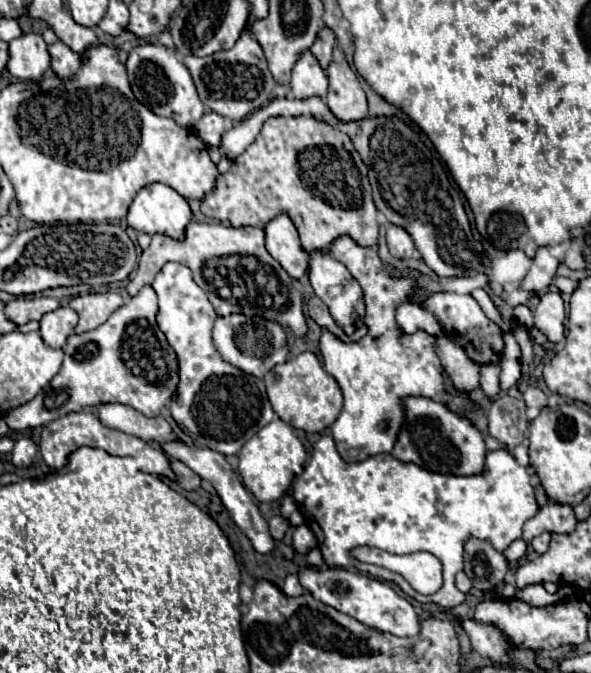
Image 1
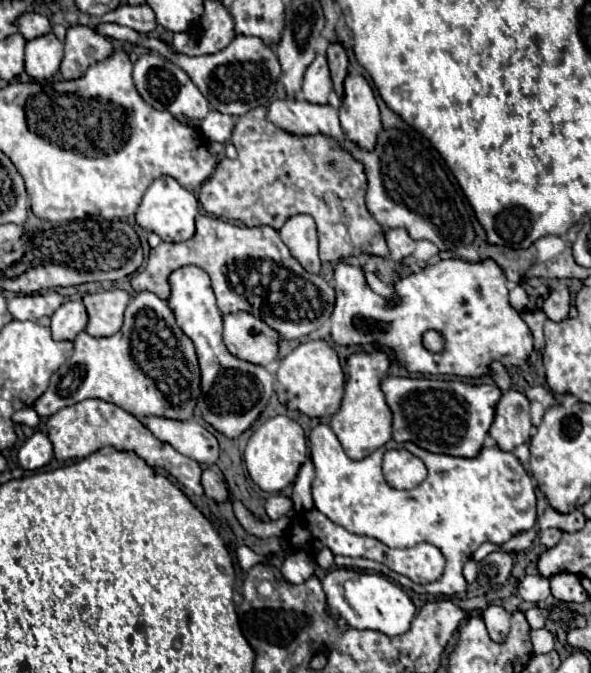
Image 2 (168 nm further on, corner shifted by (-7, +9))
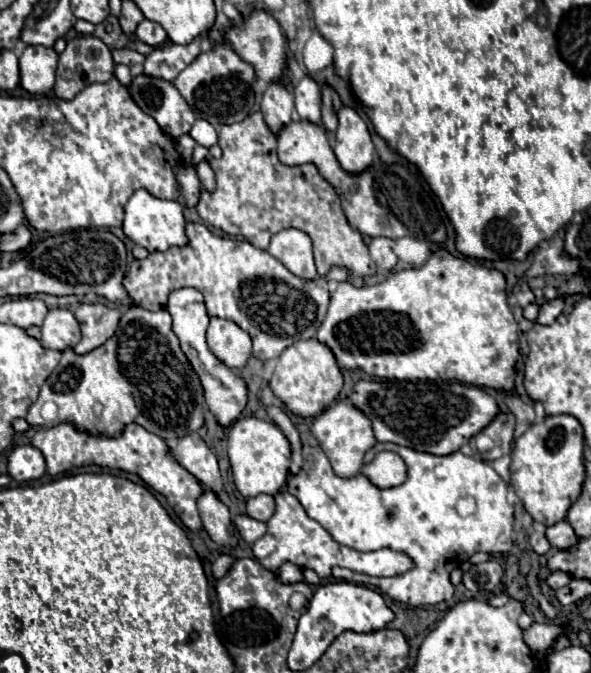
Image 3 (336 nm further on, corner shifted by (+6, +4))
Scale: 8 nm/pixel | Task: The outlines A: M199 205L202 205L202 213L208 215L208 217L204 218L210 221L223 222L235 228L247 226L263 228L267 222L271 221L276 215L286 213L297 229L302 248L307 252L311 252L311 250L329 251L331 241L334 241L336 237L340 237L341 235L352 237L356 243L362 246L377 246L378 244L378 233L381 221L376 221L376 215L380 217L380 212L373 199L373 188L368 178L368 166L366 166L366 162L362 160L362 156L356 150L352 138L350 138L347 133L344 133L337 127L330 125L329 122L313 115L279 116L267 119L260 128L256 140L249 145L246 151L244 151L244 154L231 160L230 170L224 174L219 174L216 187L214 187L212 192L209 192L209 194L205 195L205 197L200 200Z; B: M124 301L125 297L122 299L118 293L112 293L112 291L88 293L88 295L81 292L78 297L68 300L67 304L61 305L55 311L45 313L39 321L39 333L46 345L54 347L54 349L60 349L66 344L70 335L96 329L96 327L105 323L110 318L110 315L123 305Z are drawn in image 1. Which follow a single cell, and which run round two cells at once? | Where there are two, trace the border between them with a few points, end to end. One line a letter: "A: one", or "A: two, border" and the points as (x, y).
A: one
B: two, border (67, 303), (78, 316), (74, 328), (75, 333)

